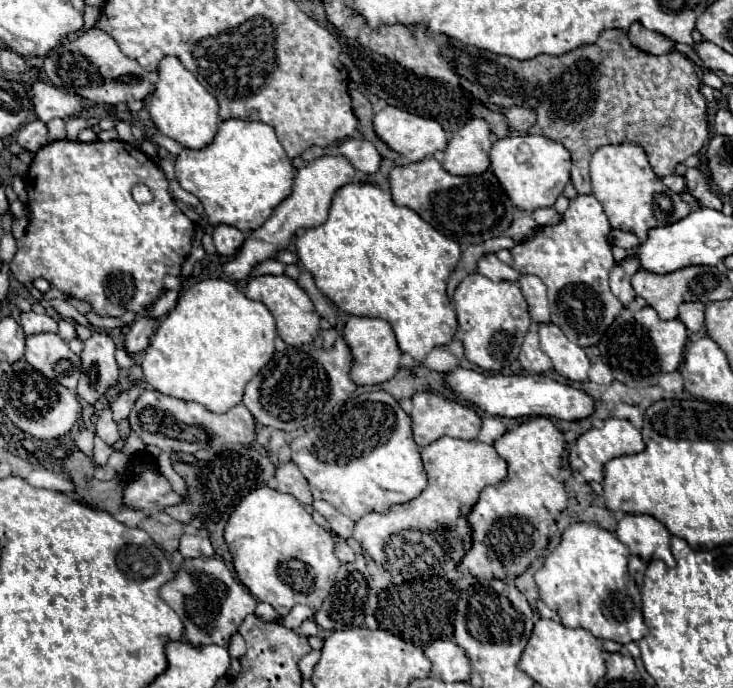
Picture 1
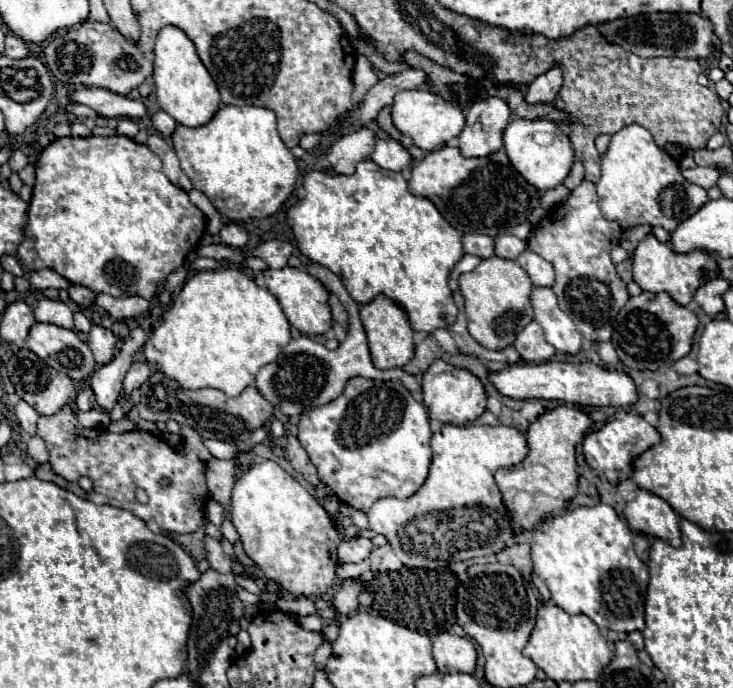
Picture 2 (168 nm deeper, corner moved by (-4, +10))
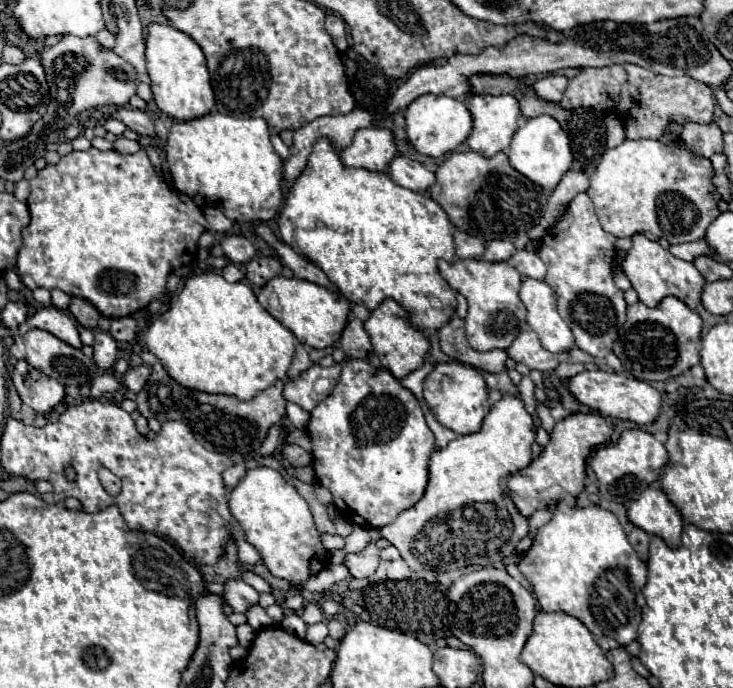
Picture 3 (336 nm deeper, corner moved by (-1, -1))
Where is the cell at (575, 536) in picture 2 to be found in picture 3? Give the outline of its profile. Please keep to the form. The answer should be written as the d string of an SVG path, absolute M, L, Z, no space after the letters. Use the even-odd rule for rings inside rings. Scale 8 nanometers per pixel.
M564 501L558 503L558 511L552 515L552 519L536 531L530 551L518 561L518 569L530 581L534 595L544 611L564 611L568 615L574 615L592 631L594 637L608 635L614 637L620 645L636 641L640 609L646 603L642 587L646 583L648 571L646 563L638 559L612 511L606 511L598 505L570 507Z

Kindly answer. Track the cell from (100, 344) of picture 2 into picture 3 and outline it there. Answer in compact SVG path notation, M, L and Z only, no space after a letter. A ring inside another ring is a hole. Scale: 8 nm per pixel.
M96 331L96 341L94 341L94 361L100 369L112 369L116 363L116 339L106 333L106 331Z

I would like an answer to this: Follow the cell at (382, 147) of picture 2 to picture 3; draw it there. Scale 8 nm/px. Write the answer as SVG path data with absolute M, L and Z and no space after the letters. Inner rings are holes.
M396 157L390 167L388 175L402 187L416 191L416 193L428 193L428 189L436 183L436 175L426 169L422 163L412 161L408 157Z

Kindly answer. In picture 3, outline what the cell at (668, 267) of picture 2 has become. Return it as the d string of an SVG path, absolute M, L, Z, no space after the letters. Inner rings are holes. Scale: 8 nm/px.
M636 233L632 237L632 249L624 257L622 271L630 279L630 283L632 283L634 291L638 293L640 301L648 307L656 307L666 295L676 295L690 309L694 309L700 303L702 289L704 289L704 277L700 275L700 271L692 263L682 261L682 259L674 257L670 251L662 249L660 243L646 239L642 233Z

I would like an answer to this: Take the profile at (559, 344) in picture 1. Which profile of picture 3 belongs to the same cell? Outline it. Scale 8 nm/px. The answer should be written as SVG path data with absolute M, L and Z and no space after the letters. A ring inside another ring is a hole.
M522 277L520 299L528 309L528 325L538 333L540 343L548 351L562 353L574 347L572 331L558 313L556 293L546 281Z

